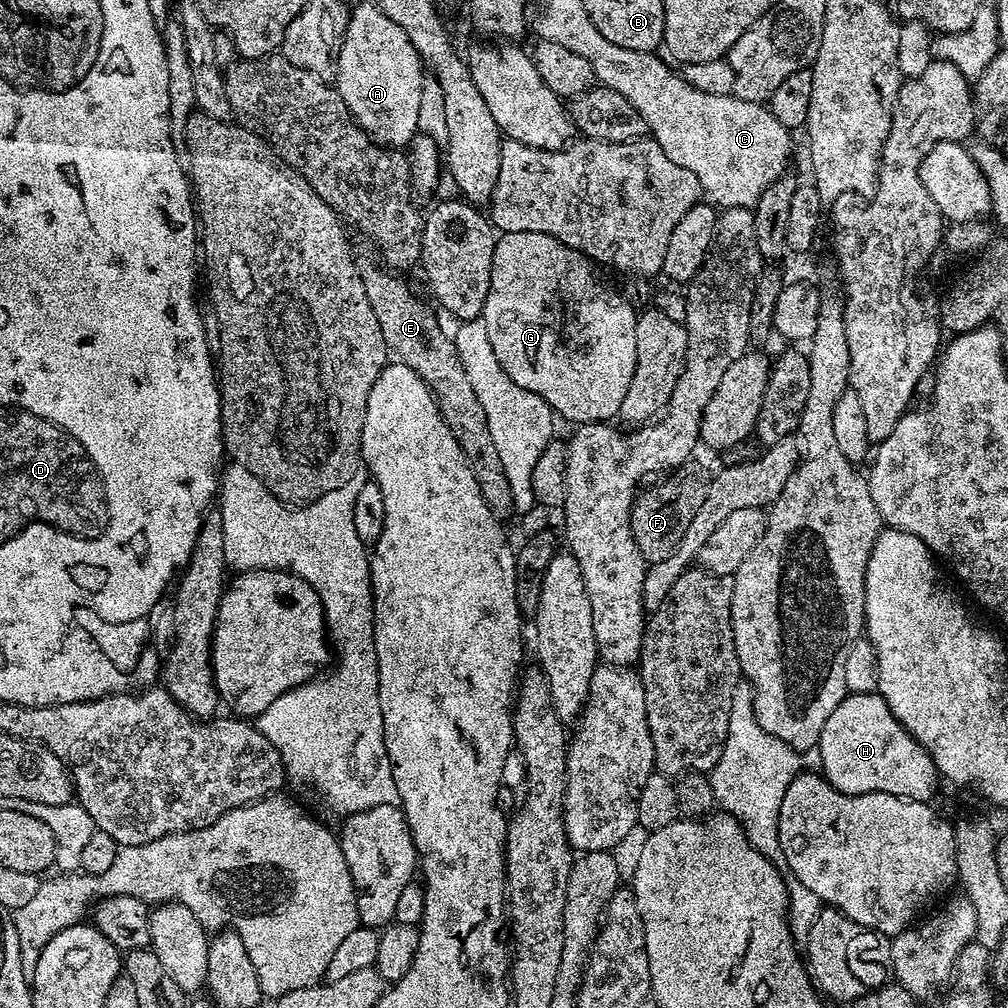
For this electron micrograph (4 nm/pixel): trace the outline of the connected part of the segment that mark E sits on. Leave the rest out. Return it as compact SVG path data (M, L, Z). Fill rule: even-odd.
M372 264L363 265L360 268L360 277L366 286L366 298L370 298L370 306L374 306L378 326L382 329L383 341L399 363L410 366L431 389L443 420L450 427L455 441L462 447L467 464L474 473L475 481L478 482L478 488L482 498L486 499L486 504L498 518L510 516L513 513L510 484L506 479L502 462L499 461L498 450L491 440L490 428L486 423L482 404L478 402L478 396L470 386L469 378L466 377L466 370L462 368L461 359L456 355L455 341L442 332L427 302L419 300L408 289L406 281L399 280L396 277L399 275L383 267L380 268L375 268Z

